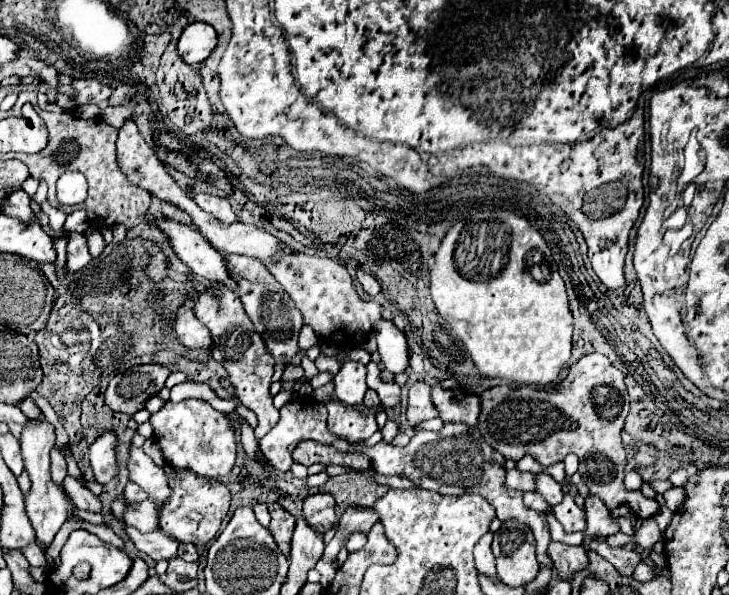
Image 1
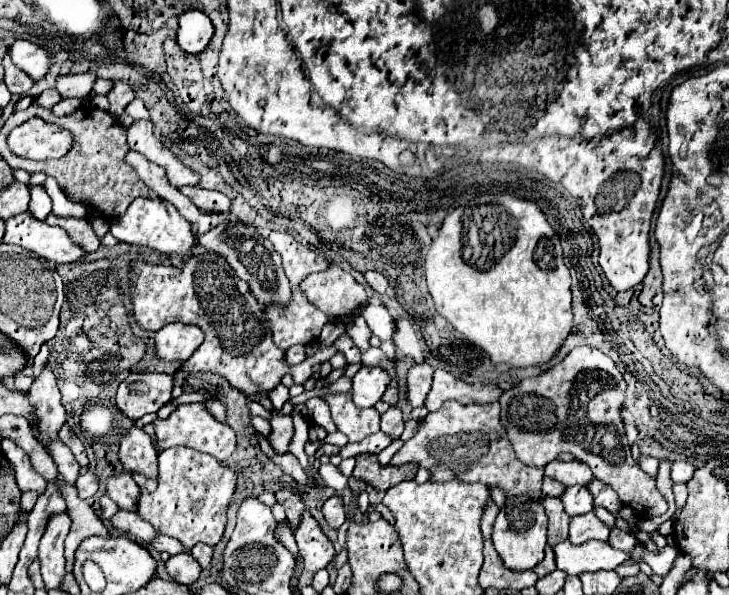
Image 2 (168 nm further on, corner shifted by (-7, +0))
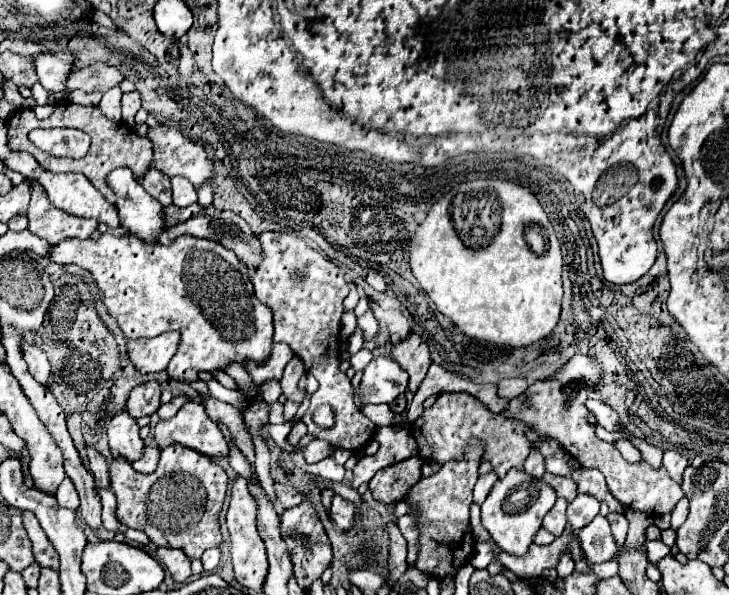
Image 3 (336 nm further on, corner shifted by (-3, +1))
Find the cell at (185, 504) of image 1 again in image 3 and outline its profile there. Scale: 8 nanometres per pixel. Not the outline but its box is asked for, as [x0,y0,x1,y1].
[108,444,228,560]

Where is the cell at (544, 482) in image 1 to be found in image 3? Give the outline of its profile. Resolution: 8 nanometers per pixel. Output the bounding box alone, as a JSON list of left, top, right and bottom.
[568,494,600,532]

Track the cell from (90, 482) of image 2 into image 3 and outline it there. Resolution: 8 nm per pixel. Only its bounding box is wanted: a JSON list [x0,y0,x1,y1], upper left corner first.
[56,478,80,510]

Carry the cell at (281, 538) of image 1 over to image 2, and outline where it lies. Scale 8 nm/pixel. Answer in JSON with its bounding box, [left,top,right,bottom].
[276,491,304,529]

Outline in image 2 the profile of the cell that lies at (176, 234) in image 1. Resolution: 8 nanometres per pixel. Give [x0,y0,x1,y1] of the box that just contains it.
[110,199,198,259]

